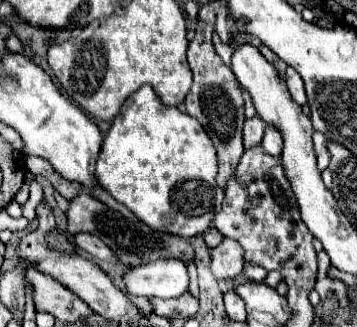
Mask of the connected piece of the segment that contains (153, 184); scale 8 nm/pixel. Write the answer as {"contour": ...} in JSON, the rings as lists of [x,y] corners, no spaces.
{"contour":[[[150,85],[132,93],[112,121],[96,163],[96,181],[152,229],[186,239],[208,231],[224,199],[224,191],[216,185],[216,149],[208,133],[194,117],[182,113],[178,107],[164,107]]]}

